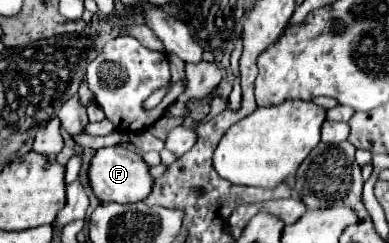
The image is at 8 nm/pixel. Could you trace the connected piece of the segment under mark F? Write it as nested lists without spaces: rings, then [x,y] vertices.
[[[110,146],[110,148],[96,150],[96,154],[90,160],[88,180],[90,180],[92,192],[96,194],[96,198],[100,202],[134,204],[134,202],[144,200],[148,196],[148,192],[152,190],[152,176],[148,172],[148,166],[144,164],[144,160],[138,154],[134,154],[122,146]]]

